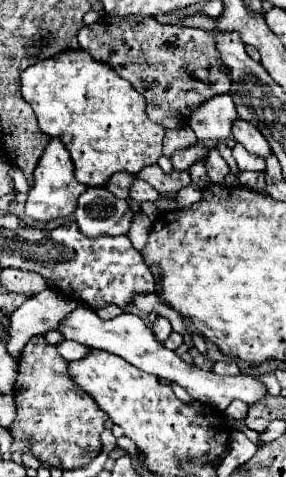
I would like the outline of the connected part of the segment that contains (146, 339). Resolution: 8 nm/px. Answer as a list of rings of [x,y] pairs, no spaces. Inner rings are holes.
[[[77,307],[61,325],[59,329],[67,339],[79,341],[91,349],[99,349],[99,351],[107,351],[111,355],[123,357],[125,361],[129,361],[131,365],[159,377],[159,379],[167,379],[173,383],[179,383],[195,401],[203,401],[205,405],[211,405],[219,411],[225,411],[227,405],[233,399],[241,399],[245,403],[255,403],[259,401],[259,397],[267,395],[267,389],[249,373],[239,373],[235,377],[221,377],[215,375],[213,371],[203,371],[195,365],[189,365],[185,361],[181,361],[181,357],[175,351],[165,349],[153,335],[151,327],[147,327],[147,323],[133,315],[133,313],[121,313],[119,317],[111,319],[111,321],[101,321],[93,309],[87,307]]]

